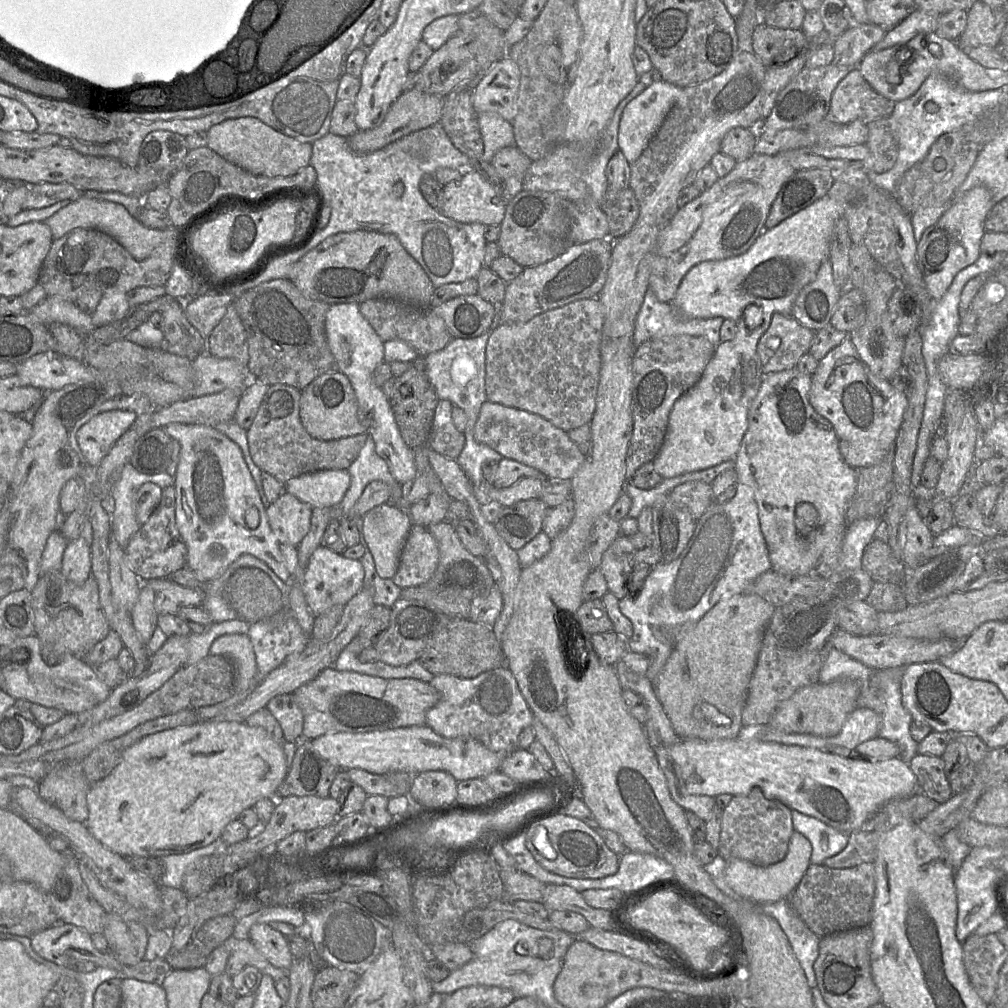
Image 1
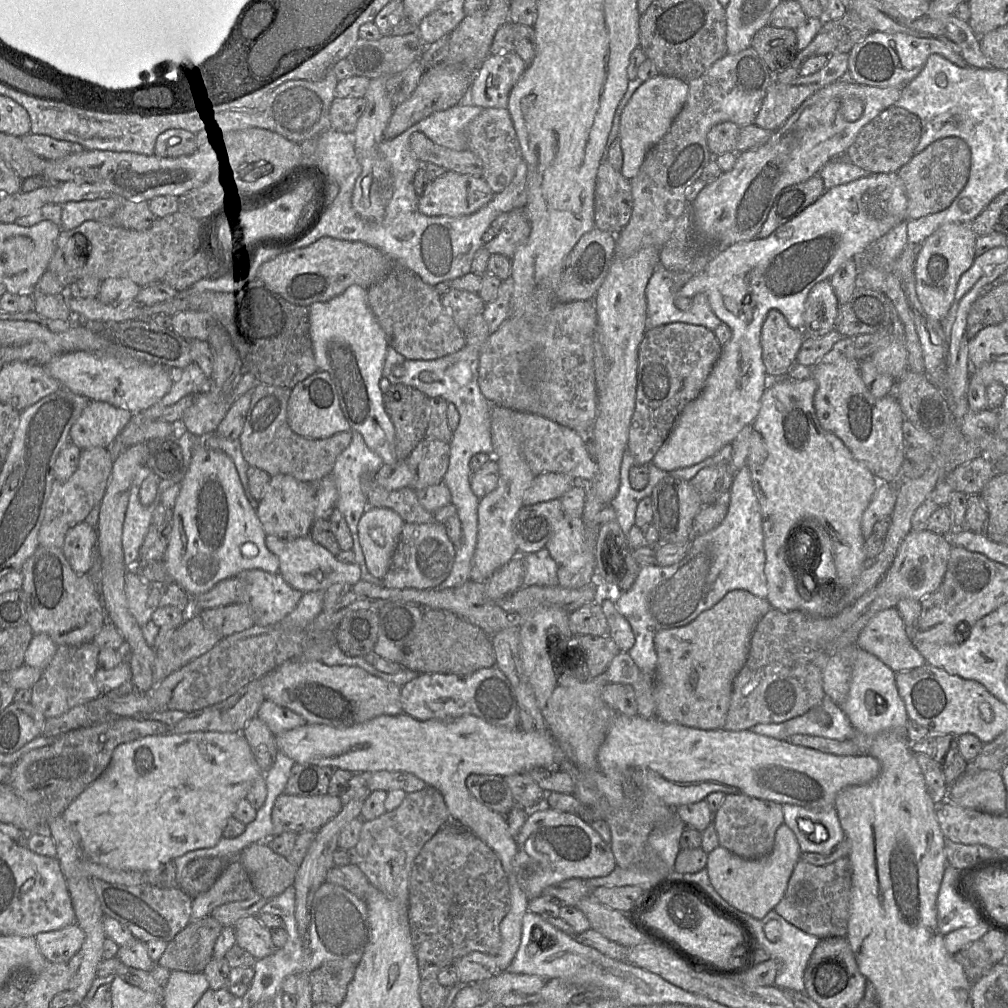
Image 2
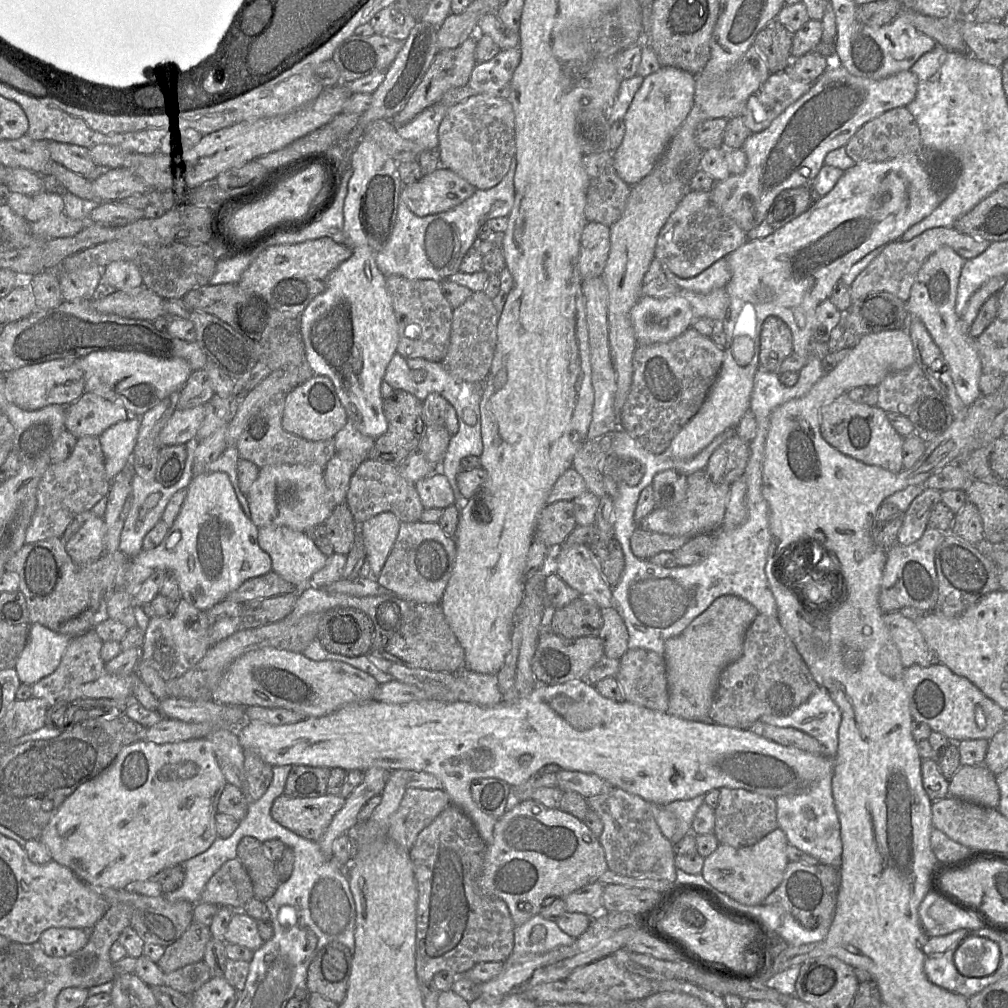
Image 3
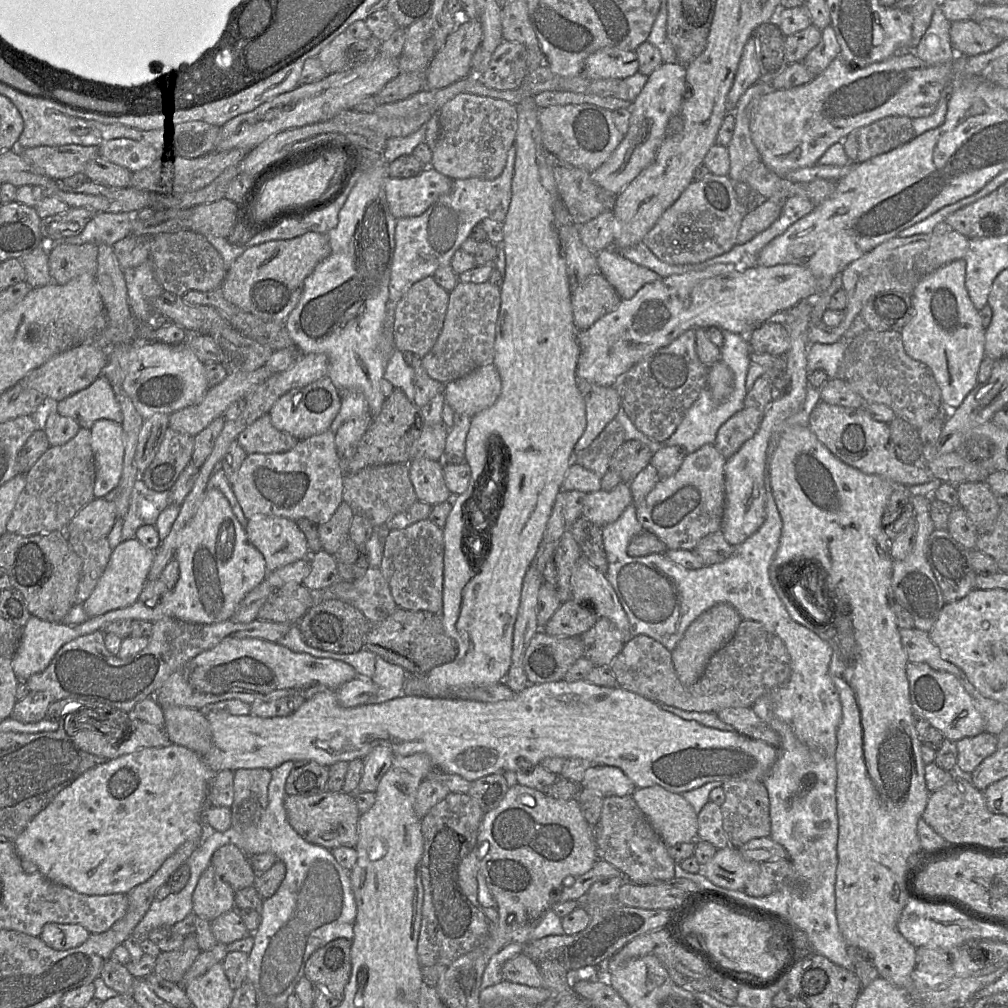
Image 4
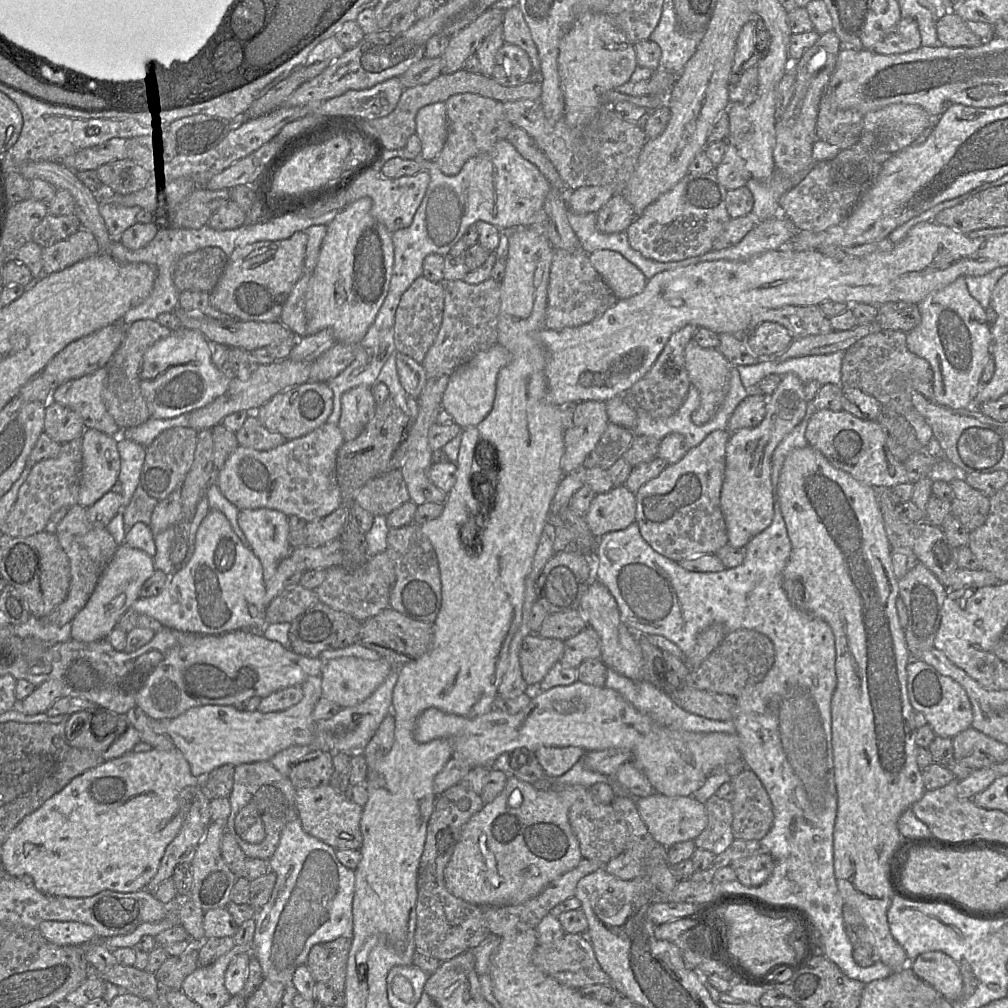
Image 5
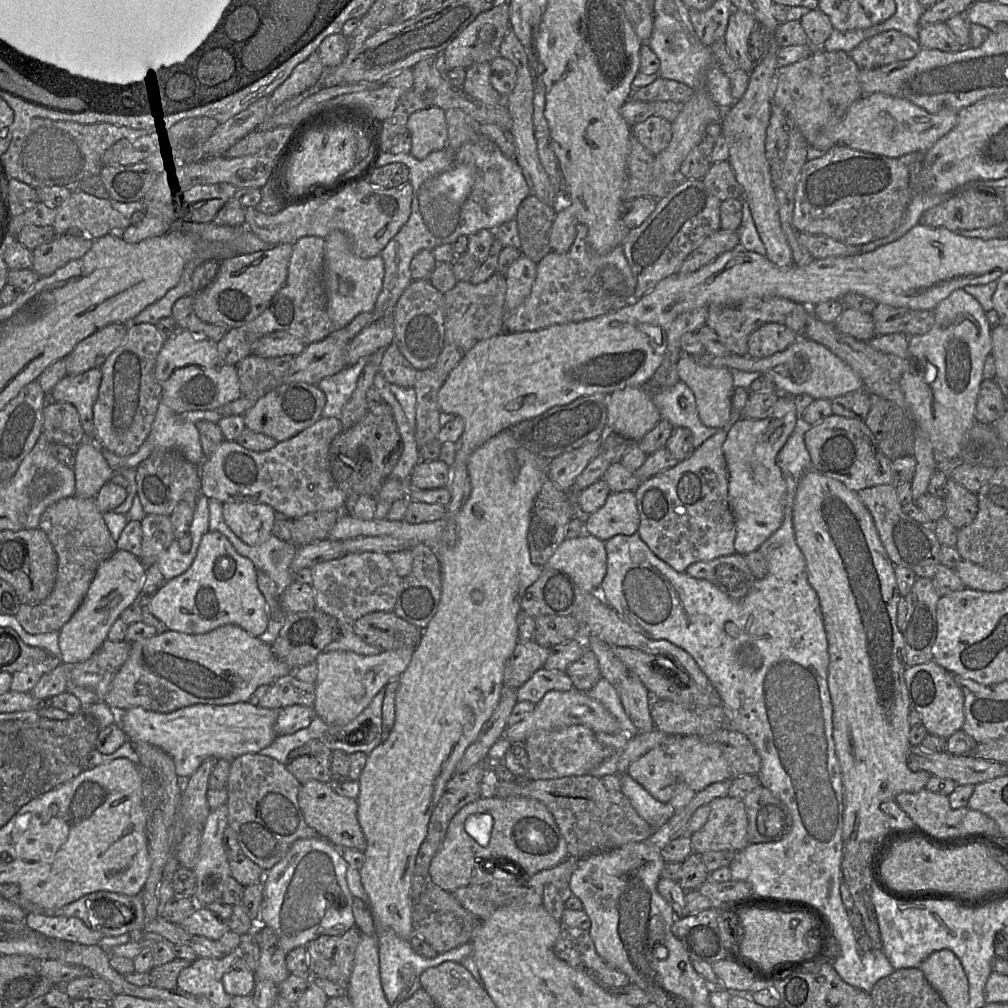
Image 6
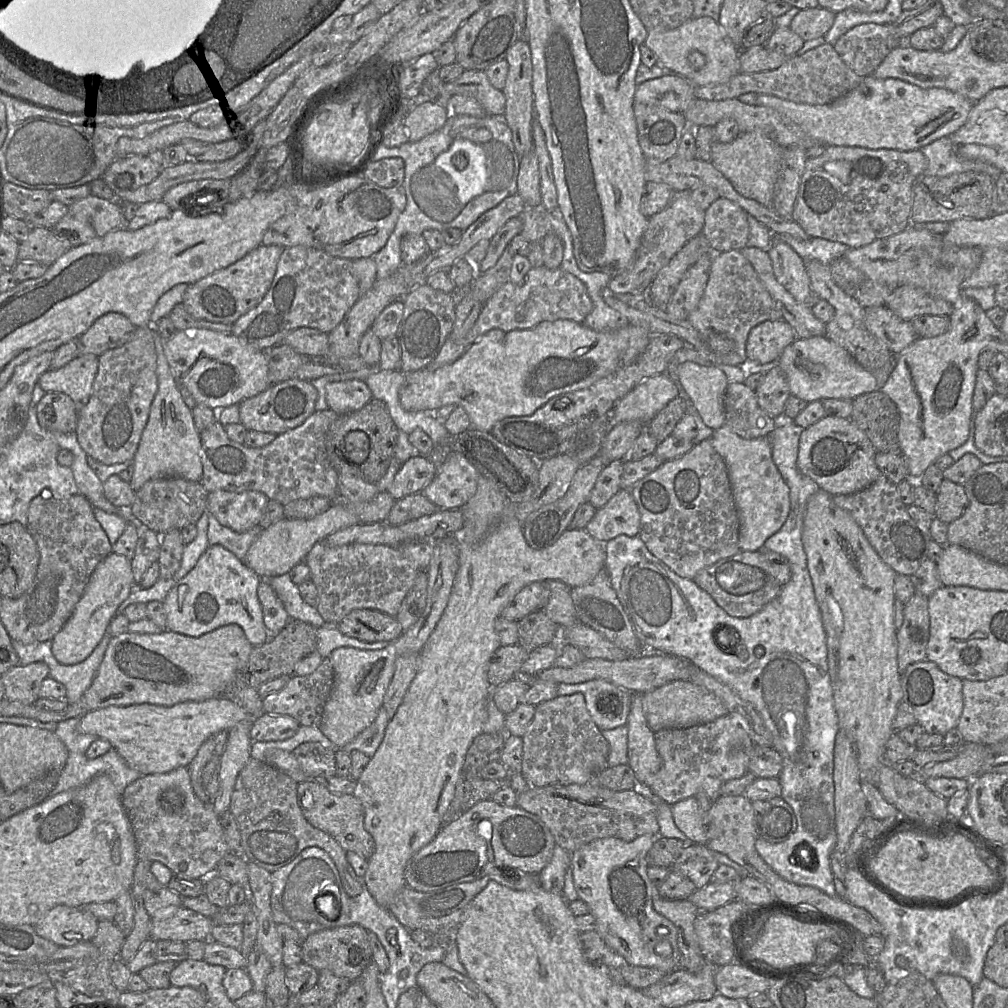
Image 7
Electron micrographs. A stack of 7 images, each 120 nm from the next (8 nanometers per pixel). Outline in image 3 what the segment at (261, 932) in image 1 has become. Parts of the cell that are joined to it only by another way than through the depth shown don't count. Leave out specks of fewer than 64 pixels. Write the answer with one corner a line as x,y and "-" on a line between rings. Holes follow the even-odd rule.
241,910
233,912
225,933
225,942
244,946
252,951
258,950
265,943
258,932
257,921

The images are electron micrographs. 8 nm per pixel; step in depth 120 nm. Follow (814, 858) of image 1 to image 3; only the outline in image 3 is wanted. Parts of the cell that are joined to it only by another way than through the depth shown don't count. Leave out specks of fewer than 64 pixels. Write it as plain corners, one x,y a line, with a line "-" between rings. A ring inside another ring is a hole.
832,773
821,777
803,793
782,795
775,801
778,828
785,833
788,843
813,856
820,864
840,869
842,841
832,793

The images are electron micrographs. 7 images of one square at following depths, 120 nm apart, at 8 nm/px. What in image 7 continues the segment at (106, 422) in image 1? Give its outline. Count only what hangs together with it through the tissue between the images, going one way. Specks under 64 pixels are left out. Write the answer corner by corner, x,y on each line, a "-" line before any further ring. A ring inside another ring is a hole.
81,354
65,366
43,373
37,385
45,392
67,394
79,412
89,402
98,367
99,356

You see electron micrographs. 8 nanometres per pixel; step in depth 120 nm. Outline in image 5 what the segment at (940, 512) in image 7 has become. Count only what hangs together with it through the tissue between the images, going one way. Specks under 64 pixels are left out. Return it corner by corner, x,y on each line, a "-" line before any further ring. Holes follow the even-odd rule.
961,476
954,479
950,486
953,492
951,515
969,532
983,525
989,513
990,498
972,488

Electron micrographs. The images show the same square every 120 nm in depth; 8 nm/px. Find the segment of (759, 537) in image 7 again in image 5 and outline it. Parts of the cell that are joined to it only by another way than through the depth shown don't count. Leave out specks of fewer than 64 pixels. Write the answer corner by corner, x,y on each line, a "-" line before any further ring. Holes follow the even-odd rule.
787,373
774,393
767,398
766,414
754,428
743,428
730,434
726,444
724,481
721,490
721,509
724,515
728,544
745,547
756,535
767,529
774,517
771,482
772,454
783,438
803,419
807,410
804,385
798,376

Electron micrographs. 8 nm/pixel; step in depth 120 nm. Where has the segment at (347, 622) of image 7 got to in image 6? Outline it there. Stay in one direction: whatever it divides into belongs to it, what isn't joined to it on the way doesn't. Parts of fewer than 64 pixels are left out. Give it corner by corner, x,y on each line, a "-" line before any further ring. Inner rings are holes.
376,611
357,619
353,632
364,642
384,650
416,647
424,630
405,621
394,611

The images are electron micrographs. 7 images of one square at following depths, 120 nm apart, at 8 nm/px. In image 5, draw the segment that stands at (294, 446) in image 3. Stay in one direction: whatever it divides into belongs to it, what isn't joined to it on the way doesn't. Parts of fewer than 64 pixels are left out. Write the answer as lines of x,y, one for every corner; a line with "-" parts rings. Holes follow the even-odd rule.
255,412
250,413
243,426
236,432
239,445
256,450
272,450
288,440
262,425

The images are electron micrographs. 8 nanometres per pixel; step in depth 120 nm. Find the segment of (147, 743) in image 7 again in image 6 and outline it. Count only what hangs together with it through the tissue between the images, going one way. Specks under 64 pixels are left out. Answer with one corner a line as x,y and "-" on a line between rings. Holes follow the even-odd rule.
250,702
229,705
195,704
170,713
159,713
134,707
117,715
117,724
128,737
128,741
142,741
161,748
171,756
175,763
176,774
186,781
208,757
232,761
245,755
260,753
278,736
274,730
280,709
261,708

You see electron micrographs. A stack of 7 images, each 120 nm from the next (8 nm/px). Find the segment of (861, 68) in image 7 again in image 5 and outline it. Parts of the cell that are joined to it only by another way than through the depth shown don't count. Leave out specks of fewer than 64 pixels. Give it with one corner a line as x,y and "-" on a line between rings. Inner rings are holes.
902,18
894,30
875,44
872,51
877,54
902,54
921,47
921,37
917,22
912,18

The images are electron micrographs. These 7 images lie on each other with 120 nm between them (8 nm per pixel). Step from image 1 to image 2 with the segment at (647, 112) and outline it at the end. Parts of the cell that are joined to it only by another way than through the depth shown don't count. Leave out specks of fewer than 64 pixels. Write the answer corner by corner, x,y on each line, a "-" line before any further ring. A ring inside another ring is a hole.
662,74
644,81
626,104
619,125
618,137
623,154
621,174
629,181
639,172
648,151
668,132
686,103
688,82

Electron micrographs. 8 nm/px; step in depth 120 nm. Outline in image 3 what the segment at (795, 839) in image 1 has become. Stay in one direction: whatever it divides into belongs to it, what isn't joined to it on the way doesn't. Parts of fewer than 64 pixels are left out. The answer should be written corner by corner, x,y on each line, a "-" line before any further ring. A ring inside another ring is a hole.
780,828
752,846
736,848
719,844
717,849
705,858
701,874
706,882
732,899
749,906
760,905
783,879
789,862
787,846
787,837

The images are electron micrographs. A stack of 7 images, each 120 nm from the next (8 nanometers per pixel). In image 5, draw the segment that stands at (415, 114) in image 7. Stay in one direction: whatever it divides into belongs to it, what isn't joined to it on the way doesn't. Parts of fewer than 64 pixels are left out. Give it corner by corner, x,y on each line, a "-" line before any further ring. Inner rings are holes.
437,102
419,109
415,134
421,141
421,157
435,160
442,151
447,138
447,114
445,102

